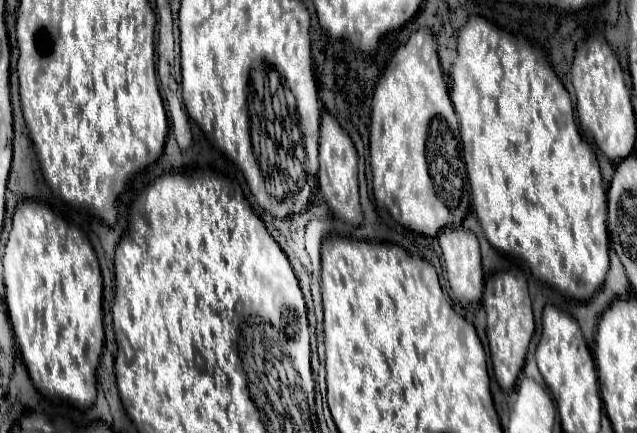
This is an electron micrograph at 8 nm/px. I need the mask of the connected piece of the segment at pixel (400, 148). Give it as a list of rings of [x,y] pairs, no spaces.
[[[416,30],[410,40],[396,48],[384,76],[374,88],[372,98],[372,126],[370,126],[370,168],[372,168],[372,192],[385,209],[390,209],[392,218],[404,228],[422,236],[438,236],[446,228],[458,226],[470,212],[470,190],[466,168],[462,160],[458,118],[448,96],[442,68],[436,54],[436,40],[430,30]]]

